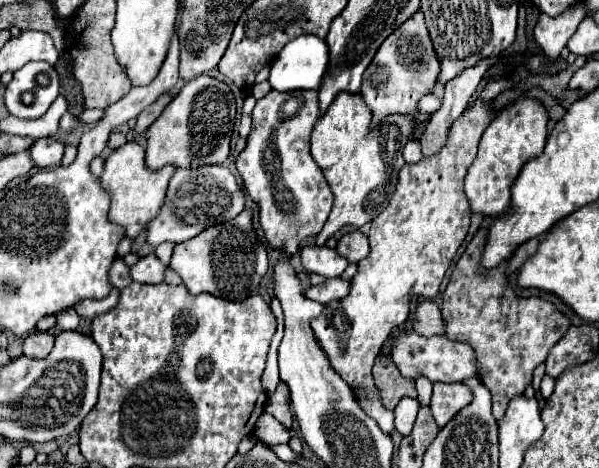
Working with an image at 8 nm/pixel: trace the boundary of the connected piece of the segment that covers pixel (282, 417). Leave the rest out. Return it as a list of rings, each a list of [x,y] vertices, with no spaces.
[[[284,381],[278,383],[276,393],[268,399],[266,413],[274,415],[274,417],[276,417],[276,419],[286,427],[286,429],[291,429],[294,419],[292,419],[290,403],[288,403],[288,385],[286,385]]]

